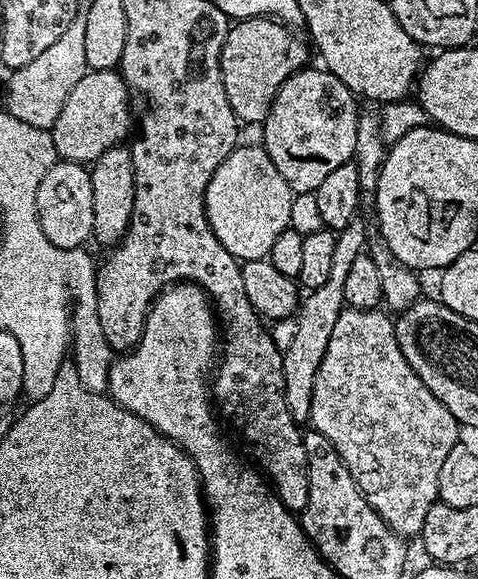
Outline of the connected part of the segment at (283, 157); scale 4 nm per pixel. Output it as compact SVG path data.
M324 67L316 68L300 69L299 72L292 73L281 84L263 122L265 151L294 194L316 194L319 183L323 183L323 179L327 179L327 175L331 175L331 171L335 171L335 167L343 167L353 161L353 152L355 151L359 116L358 98L334 73L330 73Z

